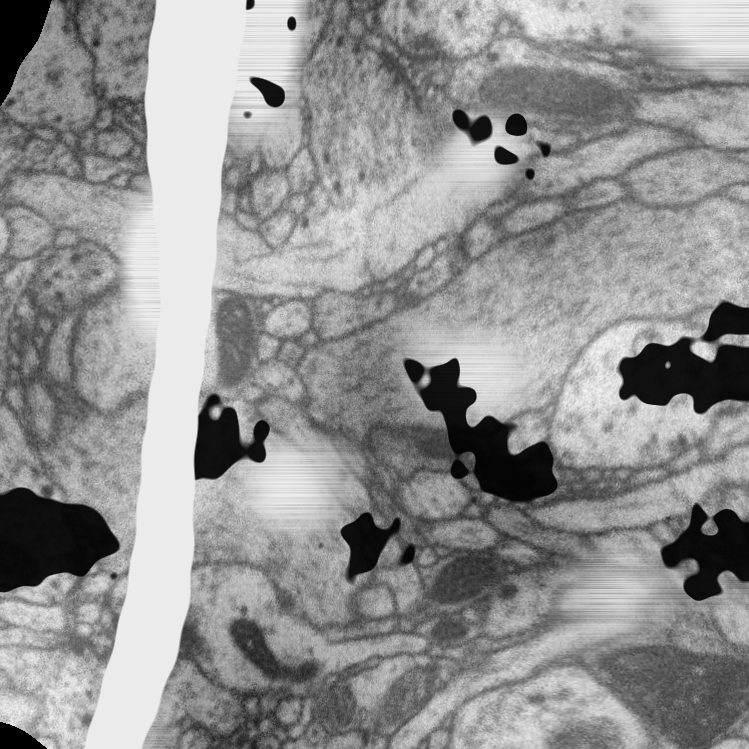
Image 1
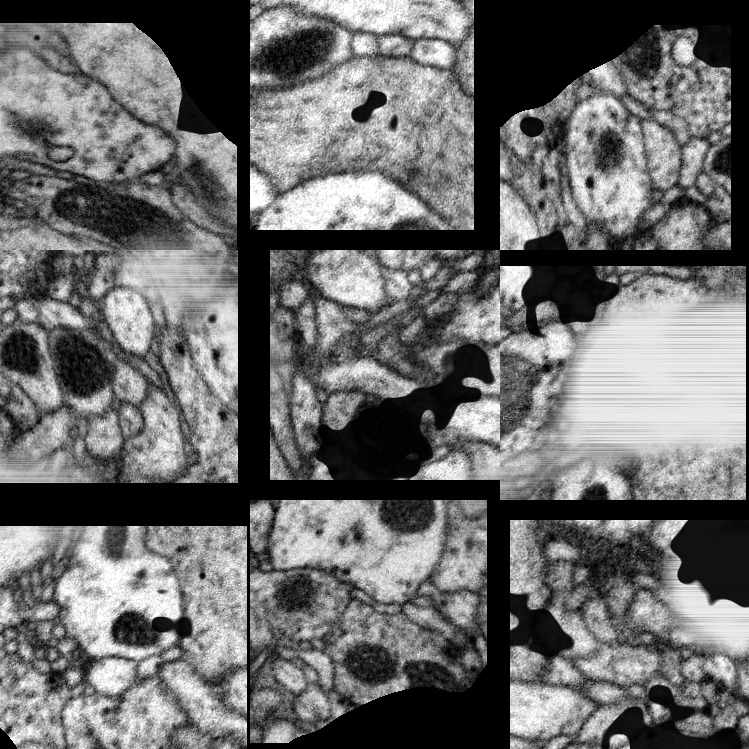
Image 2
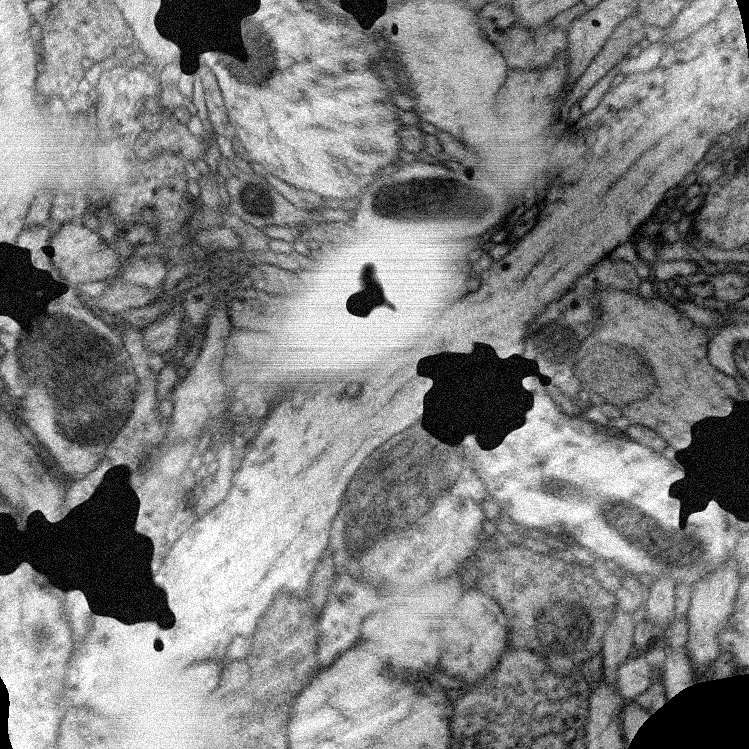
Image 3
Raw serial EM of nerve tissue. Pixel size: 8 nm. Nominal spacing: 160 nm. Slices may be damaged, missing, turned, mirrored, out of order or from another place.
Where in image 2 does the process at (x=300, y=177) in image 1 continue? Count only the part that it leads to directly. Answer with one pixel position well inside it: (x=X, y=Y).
(x=162, y=448)

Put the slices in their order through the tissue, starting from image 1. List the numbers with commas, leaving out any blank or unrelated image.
1, 2, 3

